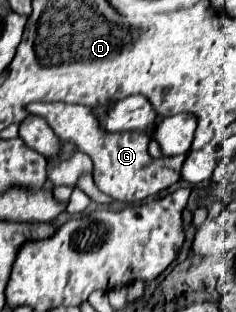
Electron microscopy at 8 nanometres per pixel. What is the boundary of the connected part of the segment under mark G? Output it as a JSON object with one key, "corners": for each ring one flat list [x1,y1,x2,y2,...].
{"corners":[[46,102,46,104,30,104,28,112,34,116,44,118,50,128,56,132,56,136,62,142,72,142,80,152,86,152,92,158,94,164,94,184,100,192,112,196,120,202,138,202,148,196,160,194,162,190,168,190,180,180,180,170,186,160,186,154,180,156,162,156,158,160,152,160,148,156,147,146,150,142,150,134,142,130,130,130,130,132,114,132,106,134,96,126,96,118,92,110,86,106,72,106,62,102]]}

